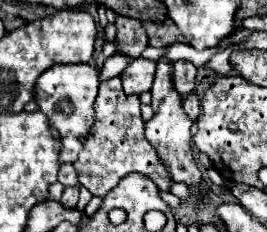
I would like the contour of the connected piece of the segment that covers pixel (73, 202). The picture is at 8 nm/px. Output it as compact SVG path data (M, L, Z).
M65 188L59 202L61 202L65 208L75 208L75 206L77 206L77 200L79 200L79 188Z

